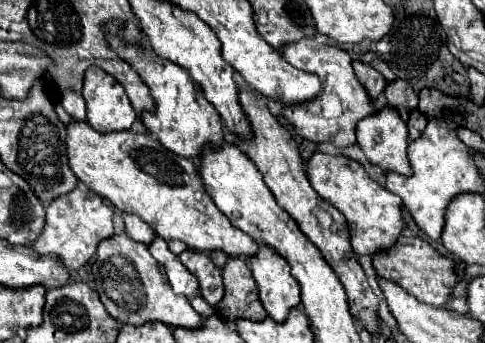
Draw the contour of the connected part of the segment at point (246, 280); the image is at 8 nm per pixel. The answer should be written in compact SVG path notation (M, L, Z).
M229 257L222 269L222 277L225 296L217 304L217 314L221 318L229 322L239 318L261 322L267 318L245 258Z

